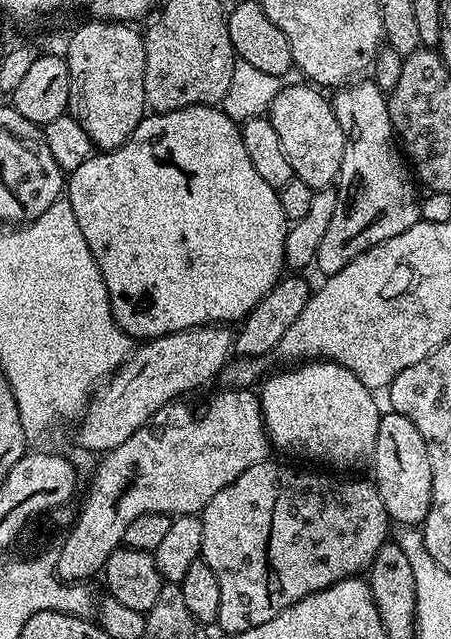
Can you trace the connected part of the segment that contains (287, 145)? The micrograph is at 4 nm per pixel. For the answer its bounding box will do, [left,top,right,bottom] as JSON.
[268,82,344,190]

